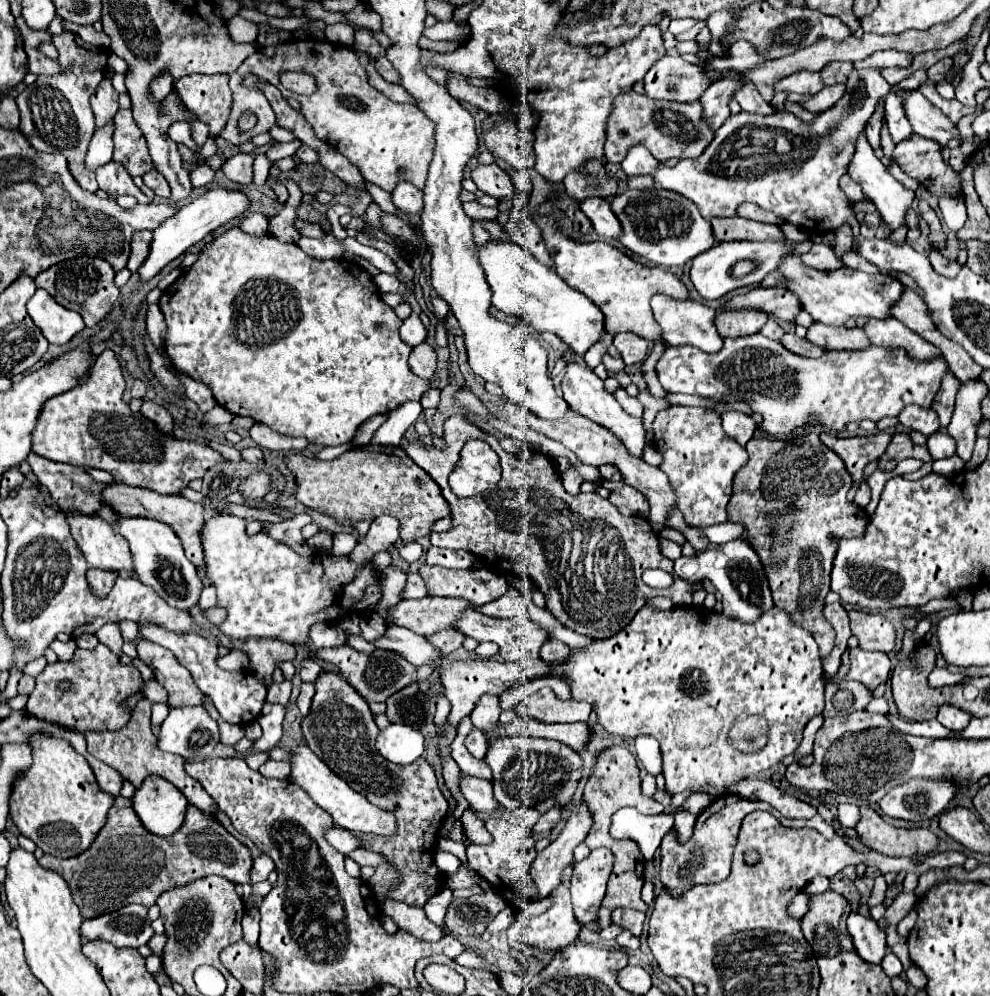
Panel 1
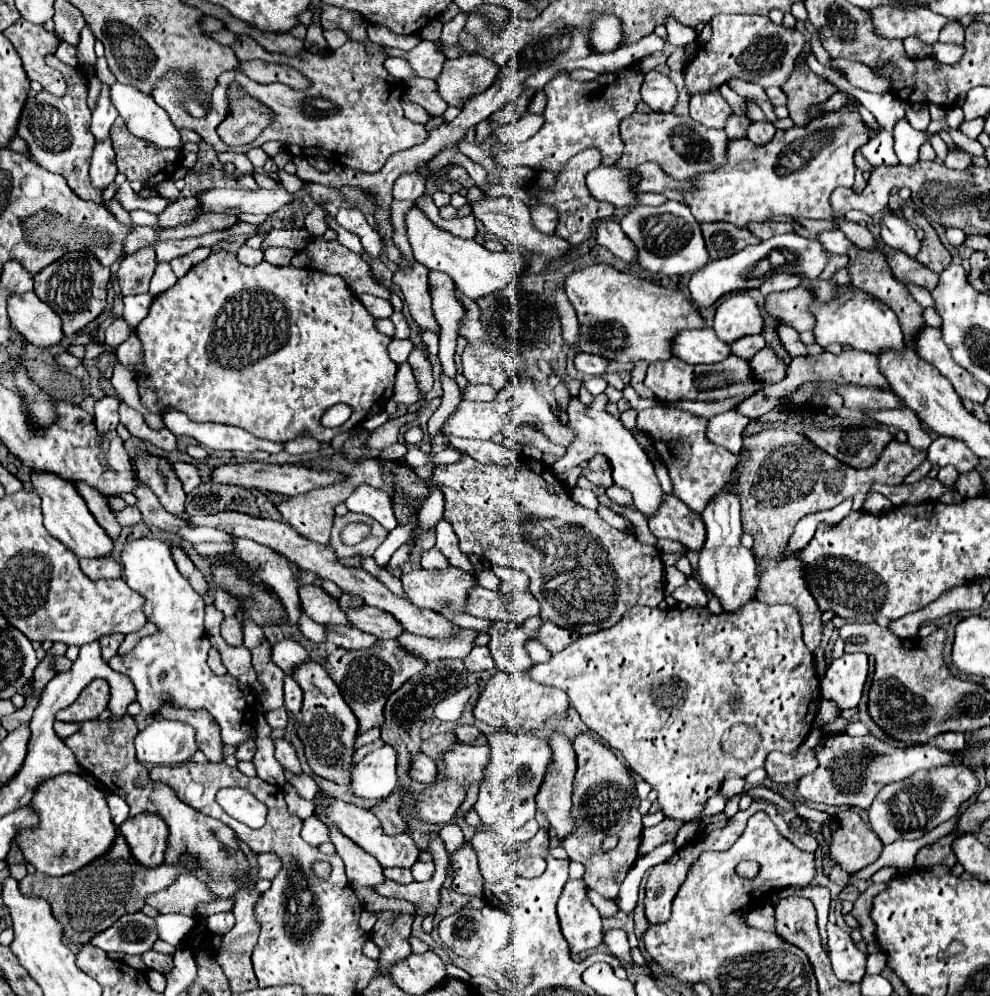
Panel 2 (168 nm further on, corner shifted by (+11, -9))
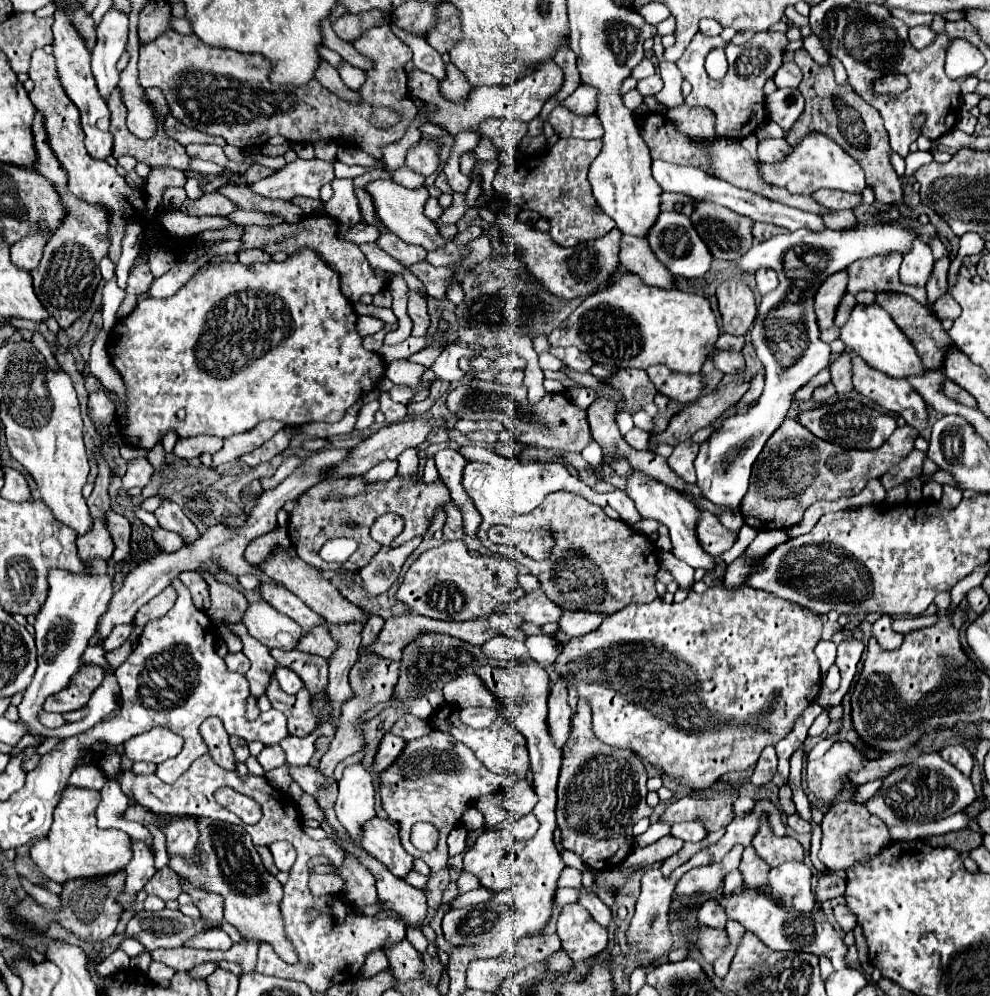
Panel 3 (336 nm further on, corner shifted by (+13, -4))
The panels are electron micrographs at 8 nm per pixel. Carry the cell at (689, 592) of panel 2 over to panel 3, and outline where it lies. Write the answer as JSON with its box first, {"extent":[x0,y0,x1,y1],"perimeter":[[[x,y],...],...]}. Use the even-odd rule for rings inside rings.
{"extent":[659,552,693,588],"perimeter":[[[661,552],[659,562],[665,562],[667,570],[673,574],[673,578],[679,582],[679,588],[687,588],[693,582],[693,568],[687,566],[685,562],[677,560],[671,552]]]}

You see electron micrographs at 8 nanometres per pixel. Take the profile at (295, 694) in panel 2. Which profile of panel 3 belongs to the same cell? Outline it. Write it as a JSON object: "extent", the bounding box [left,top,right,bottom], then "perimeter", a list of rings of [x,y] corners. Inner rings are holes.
{"extent":[275,666,303,694],"perimeter":[[[277,666],[275,678],[277,678],[281,690],[287,692],[287,694],[297,694],[297,692],[303,688],[303,680],[301,680],[293,670],[289,670],[289,668]]]}

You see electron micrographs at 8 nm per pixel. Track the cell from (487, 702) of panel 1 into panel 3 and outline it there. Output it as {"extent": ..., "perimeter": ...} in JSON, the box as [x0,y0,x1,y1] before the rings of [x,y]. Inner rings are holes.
{"extent":[379,732,519,872],"perimeter":[[[431,732],[417,740],[409,740],[397,760],[379,774],[379,794],[381,806],[387,812],[389,820],[399,826],[401,843],[407,853],[414,858],[421,858],[431,866],[431,872],[439,872],[447,866],[447,836],[453,828],[461,826],[461,816],[475,806],[477,798],[483,794],[493,794],[499,790],[513,788],[519,778],[513,774],[493,774],[483,762],[471,754],[461,742],[443,732]],[[415,822],[431,822],[439,828],[439,844],[433,852],[421,852],[411,844],[409,834]]]}

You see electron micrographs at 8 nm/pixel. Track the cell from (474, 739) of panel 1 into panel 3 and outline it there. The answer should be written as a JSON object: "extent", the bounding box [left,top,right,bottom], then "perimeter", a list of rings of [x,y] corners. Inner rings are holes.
{"extent":[461,708,499,728],"perimeter":[[[465,708],[461,710],[461,720],[471,728],[487,728],[495,722],[499,712],[495,708]]]}

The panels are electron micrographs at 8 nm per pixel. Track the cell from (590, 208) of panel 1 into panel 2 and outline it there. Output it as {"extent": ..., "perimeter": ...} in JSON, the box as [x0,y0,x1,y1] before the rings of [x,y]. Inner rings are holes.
{"extent":[595,219,635,263],"perimeter":[[[611,219],[599,221],[595,227],[595,239],[601,247],[609,249],[615,257],[627,263],[635,263],[635,247],[627,239],[627,235],[621,231],[617,221],[611,221]]]}

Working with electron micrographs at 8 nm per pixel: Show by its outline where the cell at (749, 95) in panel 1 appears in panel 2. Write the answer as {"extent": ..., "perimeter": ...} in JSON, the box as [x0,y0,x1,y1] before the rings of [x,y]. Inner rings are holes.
{"extent":[747,121,775,145],"perimeter":[[[749,121],[749,127],[747,127],[747,137],[761,145],[761,143],[767,143],[775,133],[775,127],[773,123],[767,123],[767,121]]]}

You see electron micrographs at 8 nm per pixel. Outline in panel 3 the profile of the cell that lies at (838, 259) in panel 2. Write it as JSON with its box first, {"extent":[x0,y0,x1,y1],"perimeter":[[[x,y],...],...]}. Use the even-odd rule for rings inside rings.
{"extent":[849,254,927,306],"perimeter":[[[891,254],[891,258],[867,258],[863,262],[855,262],[855,266],[849,266],[849,294],[859,294],[865,290],[871,290],[875,294],[879,292],[899,292],[911,296],[921,306],[927,306],[927,292],[925,288],[915,286],[903,286],[899,282],[899,264],[901,256]]]}

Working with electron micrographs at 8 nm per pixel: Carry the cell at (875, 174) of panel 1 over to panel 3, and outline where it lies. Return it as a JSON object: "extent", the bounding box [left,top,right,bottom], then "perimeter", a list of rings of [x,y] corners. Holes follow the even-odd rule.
{"extent":[899,240,935,286],"perimeter":[[[919,240],[911,248],[911,254],[903,256],[899,278],[903,284],[909,284],[909,286],[925,286],[933,272],[933,264],[935,264],[935,258],[931,254],[931,248]]]}

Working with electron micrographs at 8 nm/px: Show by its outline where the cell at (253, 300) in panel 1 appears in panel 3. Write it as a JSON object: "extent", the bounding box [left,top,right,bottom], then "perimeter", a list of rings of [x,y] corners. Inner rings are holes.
{"extent":[85,246,385,448],"perimeter":[[[307,246],[299,248],[285,262],[267,262],[267,264],[251,264],[251,266],[245,266],[241,262],[221,262],[221,264],[209,262],[207,266],[203,266],[203,270],[199,270],[199,274],[195,278],[191,278],[185,286],[181,286],[171,298],[143,298],[137,304],[137,308],[121,322],[117,320],[115,328],[109,332],[109,344],[107,344],[109,358],[111,358],[111,364],[115,366],[115,370],[121,374],[125,390],[127,390],[123,404],[113,392],[105,390],[103,384],[91,374],[85,376],[85,390],[87,390],[87,394],[95,394],[95,392],[103,390],[109,396],[109,400],[117,408],[119,434],[123,436],[123,440],[129,446],[135,446],[135,448],[153,448],[157,442],[161,442],[165,438],[165,434],[169,430],[177,432],[179,438],[191,438],[191,436],[199,436],[199,434],[229,438],[233,434],[241,434],[245,430],[251,430],[255,424],[259,424],[263,420],[281,420],[289,426],[301,426],[301,424],[315,422],[315,420],[317,422],[337,422],[339,418],[343,418],[345,410],[351,404],[355,404],[355,400],[361,394],[373,390],[385,374],[385,362],[381,360],[381,356],[375,352],[367,352],[363,348],[363,344],[361,344],[363,340],[357,332],[355,322],[357,322],[357,314],[355,314],[353,306],[347,304],[347,298],[339,290],[339,274],[313,248],[307,248]],[[181,408],[187,412],[185,420],[177,418],[177,412]]]}

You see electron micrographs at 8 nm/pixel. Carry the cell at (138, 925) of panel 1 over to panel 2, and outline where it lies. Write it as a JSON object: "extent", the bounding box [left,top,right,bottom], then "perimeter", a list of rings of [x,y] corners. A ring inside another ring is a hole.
{"extent":[91,911,157,955],"perimeter":[[[137,911],[131,915],[123,915],[109,929],[101,931],[91,939],[93,945],[101,947],[107,953],[121,955],[141,955],[153,947],[157,941],[155,923],[145,913]]]}

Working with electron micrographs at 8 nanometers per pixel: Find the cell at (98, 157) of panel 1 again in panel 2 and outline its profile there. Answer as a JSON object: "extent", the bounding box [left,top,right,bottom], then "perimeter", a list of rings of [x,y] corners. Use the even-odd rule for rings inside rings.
{"extent":[91,85,117,141],"perimeter":[[[103,85],[101,99],[97,103],[97,111],[93,111],[93,121],[91,121],[91,133],[95,141],[107,141],[109,139],[109,129],[117,119],[117,109],[109,103],[109,87]]]}

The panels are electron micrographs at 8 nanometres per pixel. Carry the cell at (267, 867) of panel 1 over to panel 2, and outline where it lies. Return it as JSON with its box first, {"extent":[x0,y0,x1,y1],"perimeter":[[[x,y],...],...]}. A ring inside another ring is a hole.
{"extent":[257,853,281,879],"perimeter":[[[263,853],[257,857],[257,879],[273,879],[277,871],[281,869],[281,863],[277,861],[277,855]]]}

